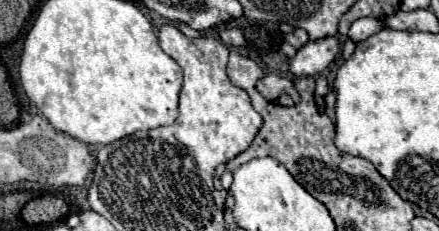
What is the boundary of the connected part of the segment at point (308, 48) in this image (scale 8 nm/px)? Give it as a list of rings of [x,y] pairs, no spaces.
[[[336,36],[308,42],[296,52],[294,58],[288,60],[288,68],[298,78],[316,76],[322,74],[332,64],[338,52],[340,52],[340,40]]]

